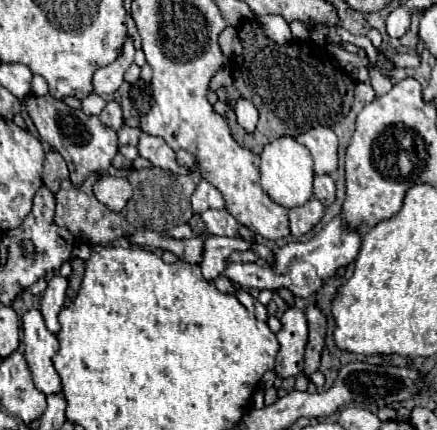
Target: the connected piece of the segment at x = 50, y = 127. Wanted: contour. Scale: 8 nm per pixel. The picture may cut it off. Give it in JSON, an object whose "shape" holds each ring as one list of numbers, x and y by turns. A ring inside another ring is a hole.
{"shape":[[46,94,46,96,28,96,28,98,24,100,24,104,26,104,26,112,30,114,30,118,32,118,32,122,34,122,36,130,38,130,40,138,46,140,54,150,58,150,58,152,62,154,62,158,68,162,70,174,72,174,70,162,80,162,80,160,82,160,82,168,76,168,76,170,82,170,82,172,84,172,84,180,86,180,86,176,88,176,90,172,106,172,106,170,108,170,108,166,110,166,114,154,118,152,118,142,116,142,116,132,114,132,112,128,104,126,104,124,98,120,98,116,84,114,82,110,72,110,66,102,56,100,56,98,50,96,50,94]]}

